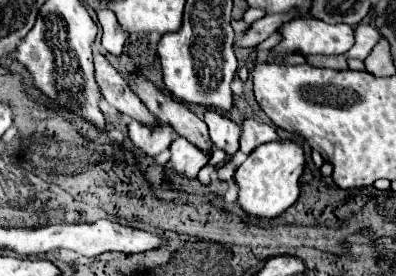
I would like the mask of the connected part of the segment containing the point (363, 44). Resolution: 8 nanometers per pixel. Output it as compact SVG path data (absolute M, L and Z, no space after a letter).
M358 24L354 28L354 46L346 52L346 56L364 60L378 40L380 40L380 34L376 28L372 28L370 24Z

